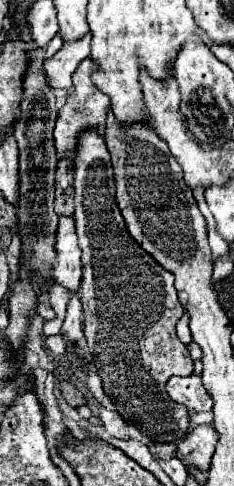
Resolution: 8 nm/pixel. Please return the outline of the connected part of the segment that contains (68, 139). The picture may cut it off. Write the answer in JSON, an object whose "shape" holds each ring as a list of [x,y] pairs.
{"shape":[[[86,58],[86,60],[80,62],[80,68],[76,70],[74,94],[66,100],[66,104],[62,106],[62,110],[59,110],[58,118],[56,118],[56,128],[54,128],[56,154],[58,154],[58,160],[62,160],[62,158],[70,160],[70,168],[74,166],[74,156],[76,156],[76,146],[78,146],[80,134],[86,132],[86,130],[104,130],[106,114],[110,110],[108,96],[100,94],[100,90],[92,84],[90,74],[92,74],[92,60]]]}

